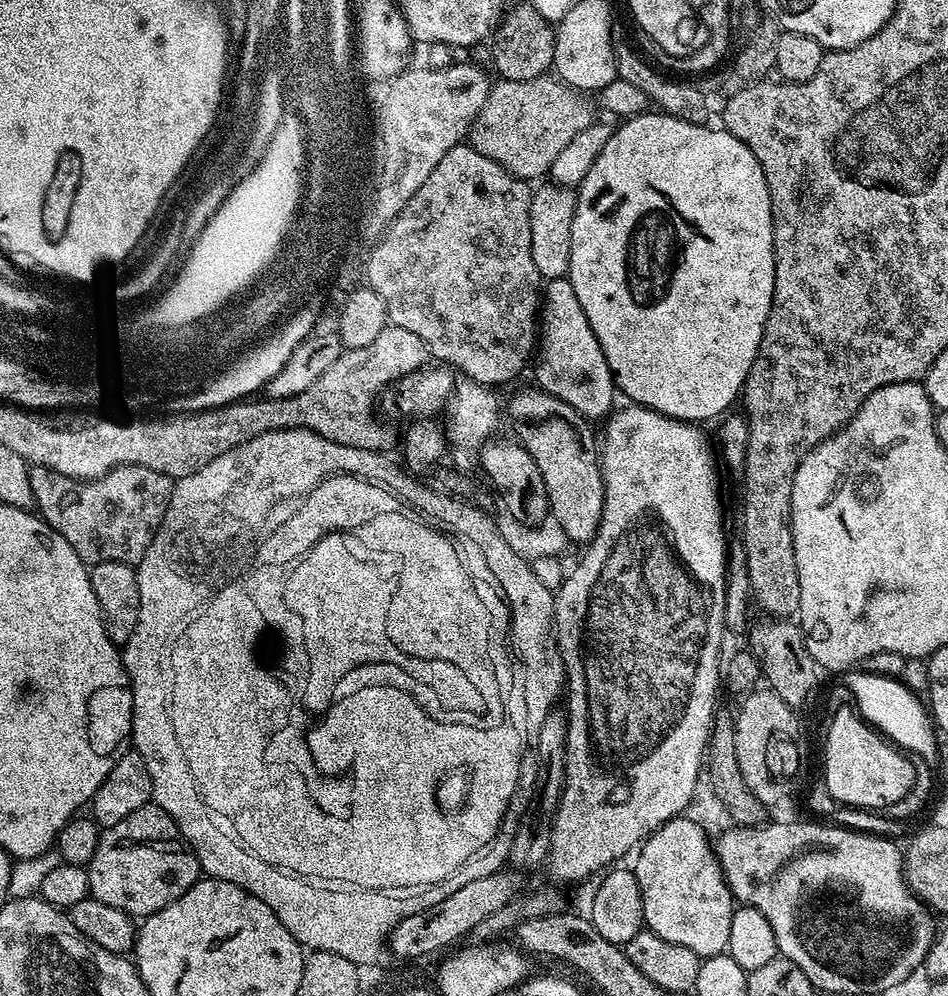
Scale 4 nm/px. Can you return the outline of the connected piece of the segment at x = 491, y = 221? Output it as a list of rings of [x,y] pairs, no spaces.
[[[461,142],[453,146],[445,157],[442,158],[426,182],[419,186],[405,208],[393,218],[391,224],[377,239],[372,253],[368,256],[367,287],[382,298],[388,311],[388,319],[393,325],[402,330],[410,330],[410,334],[418,334],[422,342],[428,347],[429,353],[436,356],[441,365],[451,366],[461,377],[477,380],[479,384],[497,386],[508,384],[524,368],[524,363],[529,363],[534,349],[538,344],[538,309],[542,303],[542,278],[534,266],[534,254],[530,254],[530,202],[532,192],[525,181],[511,176],[498,162],[486,158],[471,143]]]

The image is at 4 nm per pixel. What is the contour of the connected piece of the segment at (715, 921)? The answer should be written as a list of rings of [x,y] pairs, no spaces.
[[[681,814],[675,816],[670,822],[666,822],[656,832],[653,832],[643,844],[639,845],[638,851],[635,853],[636,864],[634,863],[634,871],[638,878],[638,886],[642,890],[642,906],[644,907],[644,923],[647,931],[658,934],[658,938],[666,938],[666,942],[674,942],[678,946],[686,946],[686,950],[694,950],[694,954],[700,957],[719,956],[725,951],[730,942],[730,922],[732,921],[732,913],[734,911],[734,901],[732,892],[728,888],[728,883],[724,877],[724,871],[720,868],[719,862],[716,861],[713,841],[708,840],[708,836],[704,833],[704,828],[696,820],[691,820],[691,815]]]

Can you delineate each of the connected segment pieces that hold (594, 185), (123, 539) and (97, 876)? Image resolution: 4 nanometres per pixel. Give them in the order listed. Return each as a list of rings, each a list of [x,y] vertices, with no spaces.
[[[649,110],[625,119],[621,124],[624,125],[613,131],[606,146],[602,146],[602,154],[598,154],[594,166],[590,166],[586,178],[578,186],[566,278],[574,286],[574,294],[578,294],[582,310],[586,310],[590,330],[594,330],[594,338],[598,338],[602,354],[606,354],[615,387],[619,391],[621,388],[632,399],[629,401],[633,405],[652,408],[675,420],[715,421],[731,409],[728,407],[735,400],[737,403],[744,391],[744,380],[758,354],[772,305],[776,255],[772,249],[772,195],[768,193],[766,174],[762,174],[762,166],[758,158],[754,158],[750,146],[738,142],[738,138],[724,131],[723,127],[708,128],[707,123],[692,124],[659,110]]]
[[[133,464],[118,466],[97,480],[75,480],[49,468],[35,466],[29,467],[28,473],[34,508],[40,519],[46,521],[54,530],[58,530],[58,534],[62,534],[62,538],[66,538],[66,542],[74,546],[74,554],[78,554],[78,558],[82,558],[89,566],[102,562],[139,565],[146,550],[150,550],[150,542],[154,542],[158,526],[164,521],[174,483],[173,477],[158,470],[150,470],[150,466]]]
[[[151,802],[134,810],[130,818],[122,818],[122,822],[103,829],[98,850],[94,850],[94,858],[90,858],[86,867],[90,878],[91,899],[106,906],[121,908],[133,918],[153,916],[158,910],[170,906],[170,902],[182,898],[182,894],[186,894],[186,890],[190,890],[190,886],[194,886],[202,876],[198,858],[188,845],[188,839],[184,837],[182,830],[178,830],[174,818],[170,818],[166,810]]]

